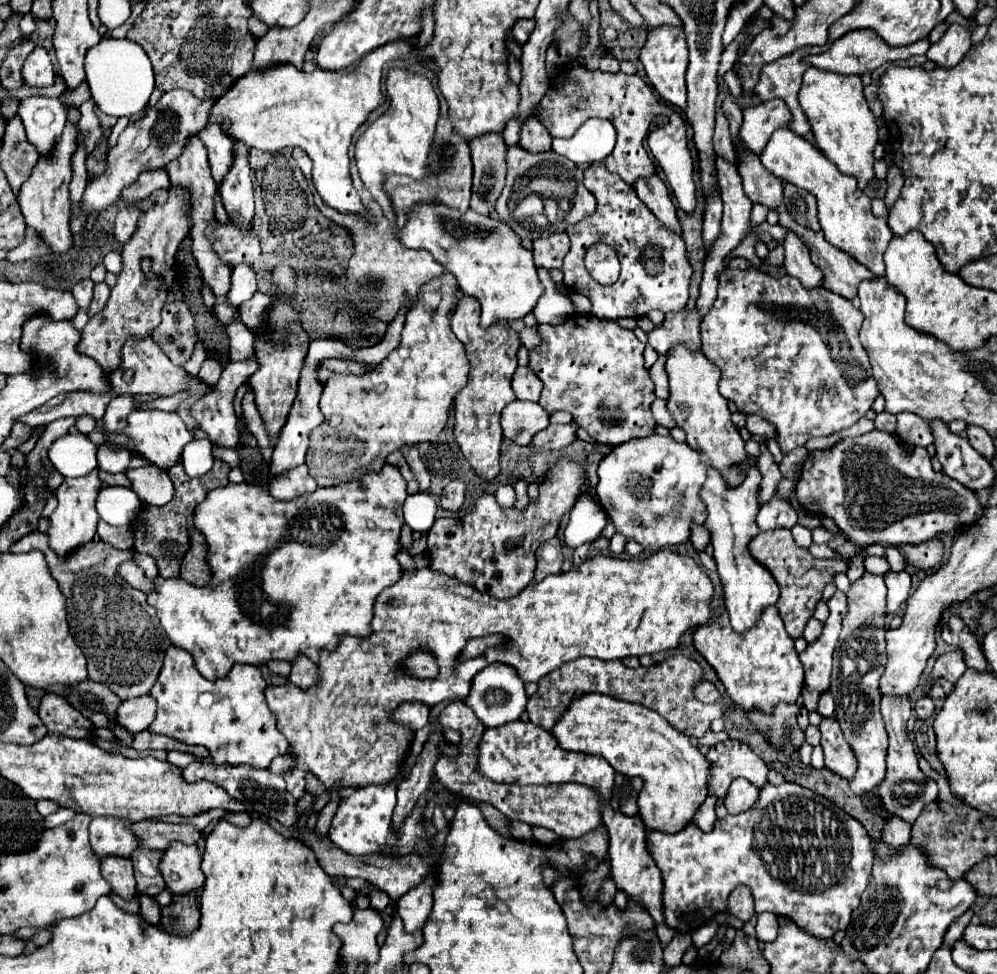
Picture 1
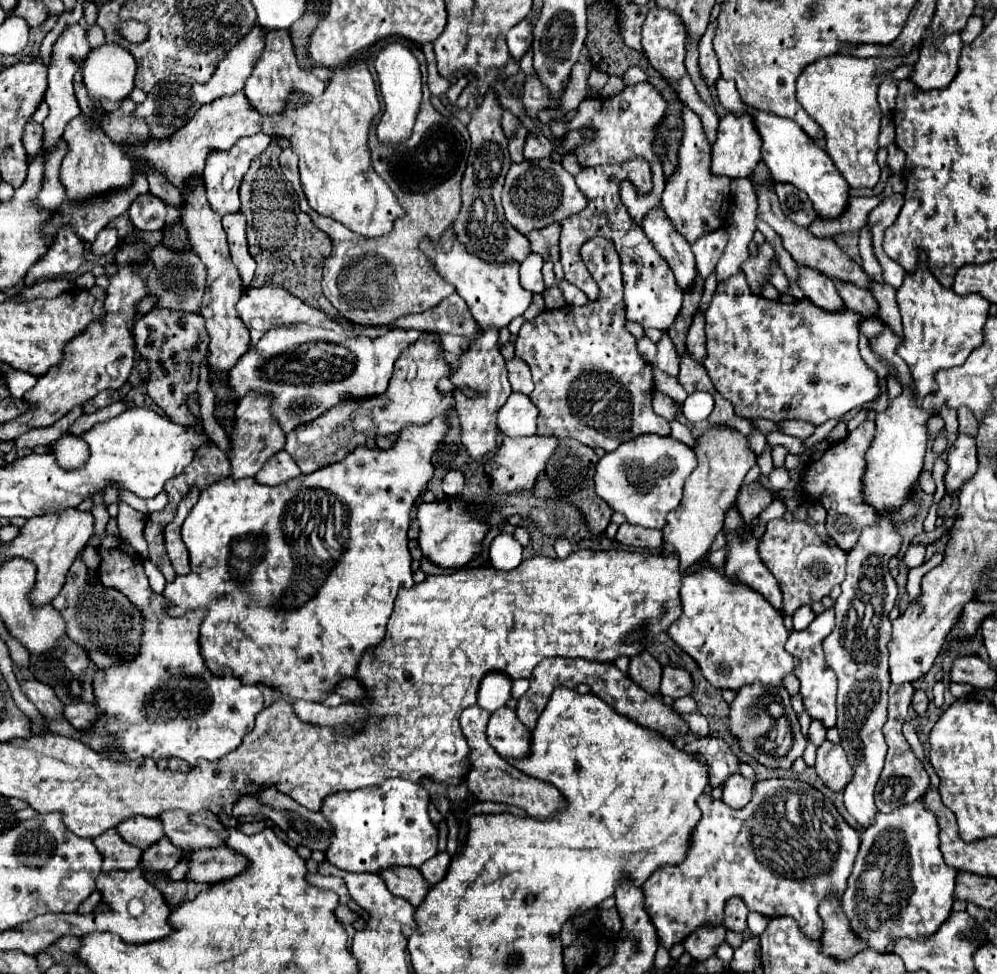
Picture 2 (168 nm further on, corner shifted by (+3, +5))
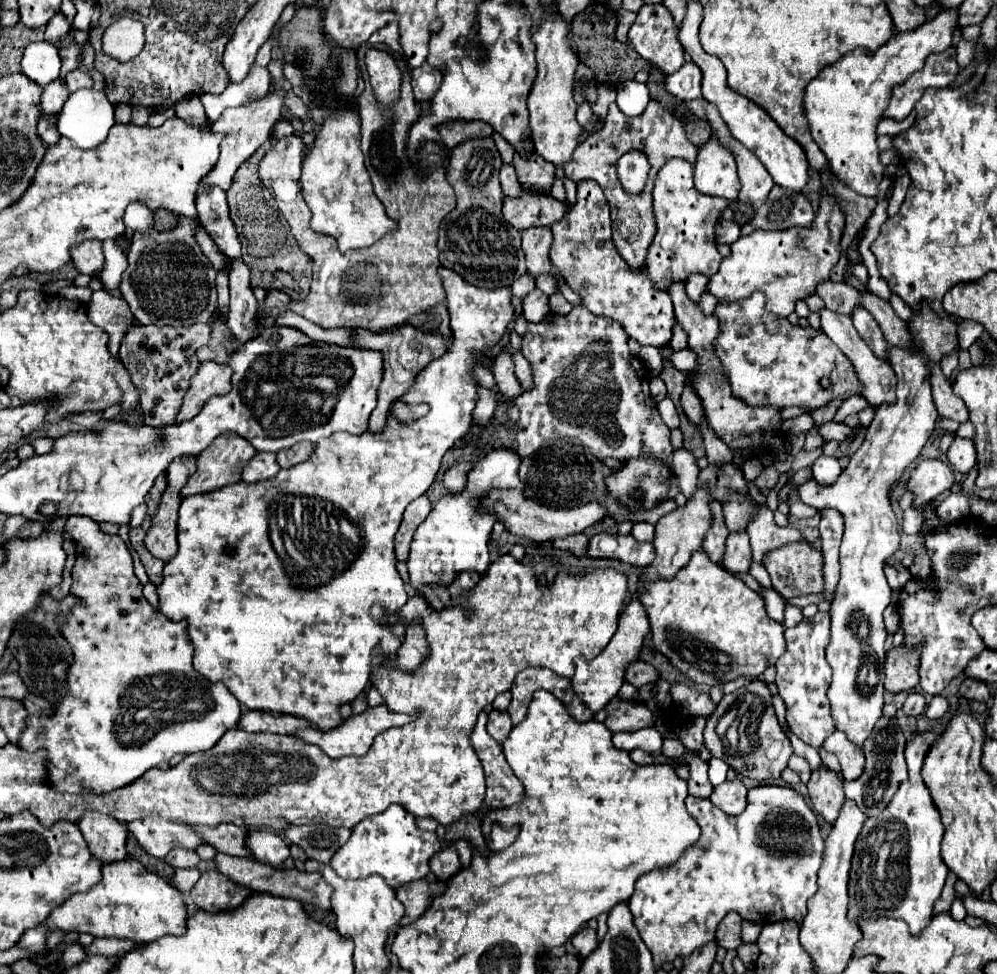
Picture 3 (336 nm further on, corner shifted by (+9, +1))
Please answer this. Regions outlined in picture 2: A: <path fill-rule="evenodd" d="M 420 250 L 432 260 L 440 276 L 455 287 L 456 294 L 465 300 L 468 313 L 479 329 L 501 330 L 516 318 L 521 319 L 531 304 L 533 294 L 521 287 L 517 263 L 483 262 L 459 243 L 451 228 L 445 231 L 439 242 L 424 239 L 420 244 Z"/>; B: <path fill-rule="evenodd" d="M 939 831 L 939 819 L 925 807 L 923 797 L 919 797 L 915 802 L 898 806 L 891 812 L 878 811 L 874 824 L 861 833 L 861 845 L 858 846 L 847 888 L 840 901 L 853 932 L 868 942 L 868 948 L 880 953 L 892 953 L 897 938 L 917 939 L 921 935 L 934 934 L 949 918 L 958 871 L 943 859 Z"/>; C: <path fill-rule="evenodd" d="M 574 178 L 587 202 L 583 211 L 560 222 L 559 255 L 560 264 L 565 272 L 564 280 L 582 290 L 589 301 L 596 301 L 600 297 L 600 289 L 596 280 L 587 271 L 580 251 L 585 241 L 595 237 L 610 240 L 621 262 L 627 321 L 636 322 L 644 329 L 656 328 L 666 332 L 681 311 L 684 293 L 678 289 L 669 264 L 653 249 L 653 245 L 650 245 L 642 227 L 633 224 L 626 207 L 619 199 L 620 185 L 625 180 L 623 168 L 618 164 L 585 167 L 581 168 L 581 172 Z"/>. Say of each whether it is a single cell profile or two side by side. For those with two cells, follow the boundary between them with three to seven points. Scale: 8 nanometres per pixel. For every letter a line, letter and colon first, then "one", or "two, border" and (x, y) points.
A: one
B: one
C: one

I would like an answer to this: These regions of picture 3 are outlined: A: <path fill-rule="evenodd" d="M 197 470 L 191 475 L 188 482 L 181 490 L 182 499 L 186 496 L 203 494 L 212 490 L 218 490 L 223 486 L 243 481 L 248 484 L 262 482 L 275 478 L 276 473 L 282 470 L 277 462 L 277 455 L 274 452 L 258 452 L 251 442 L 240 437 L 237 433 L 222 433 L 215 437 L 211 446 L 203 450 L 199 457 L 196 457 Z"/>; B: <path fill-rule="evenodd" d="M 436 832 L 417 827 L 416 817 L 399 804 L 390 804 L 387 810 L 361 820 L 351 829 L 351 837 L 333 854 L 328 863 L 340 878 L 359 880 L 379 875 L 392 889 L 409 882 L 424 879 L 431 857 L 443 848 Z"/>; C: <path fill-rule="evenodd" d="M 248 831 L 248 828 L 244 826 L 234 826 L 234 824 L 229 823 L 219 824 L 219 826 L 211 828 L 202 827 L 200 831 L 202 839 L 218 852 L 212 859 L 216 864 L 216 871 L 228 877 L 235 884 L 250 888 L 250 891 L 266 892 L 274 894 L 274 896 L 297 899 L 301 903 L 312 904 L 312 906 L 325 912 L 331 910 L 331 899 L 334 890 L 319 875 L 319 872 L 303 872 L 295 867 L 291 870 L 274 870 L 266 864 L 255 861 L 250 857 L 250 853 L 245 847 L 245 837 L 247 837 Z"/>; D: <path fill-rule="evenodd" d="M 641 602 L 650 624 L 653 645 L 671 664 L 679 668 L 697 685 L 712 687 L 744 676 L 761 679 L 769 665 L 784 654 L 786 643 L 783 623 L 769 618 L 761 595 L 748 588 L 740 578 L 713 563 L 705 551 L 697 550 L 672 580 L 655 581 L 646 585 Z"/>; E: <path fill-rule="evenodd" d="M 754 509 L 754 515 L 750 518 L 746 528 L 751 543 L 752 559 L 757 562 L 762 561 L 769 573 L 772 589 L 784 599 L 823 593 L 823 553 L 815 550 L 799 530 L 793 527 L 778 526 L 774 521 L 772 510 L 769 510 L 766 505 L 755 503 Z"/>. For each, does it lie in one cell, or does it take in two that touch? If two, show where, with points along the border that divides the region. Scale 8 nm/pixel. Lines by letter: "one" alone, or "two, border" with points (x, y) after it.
A: two, border (257, 451), (243, 467), (241, 480)
B: one
C: two, border (218, 853), (234, 855), (249, 857)
D: one
E: two, border (804, 540), (788, 541), (779, 545), (769, 550), (761, 558), (762, 560)

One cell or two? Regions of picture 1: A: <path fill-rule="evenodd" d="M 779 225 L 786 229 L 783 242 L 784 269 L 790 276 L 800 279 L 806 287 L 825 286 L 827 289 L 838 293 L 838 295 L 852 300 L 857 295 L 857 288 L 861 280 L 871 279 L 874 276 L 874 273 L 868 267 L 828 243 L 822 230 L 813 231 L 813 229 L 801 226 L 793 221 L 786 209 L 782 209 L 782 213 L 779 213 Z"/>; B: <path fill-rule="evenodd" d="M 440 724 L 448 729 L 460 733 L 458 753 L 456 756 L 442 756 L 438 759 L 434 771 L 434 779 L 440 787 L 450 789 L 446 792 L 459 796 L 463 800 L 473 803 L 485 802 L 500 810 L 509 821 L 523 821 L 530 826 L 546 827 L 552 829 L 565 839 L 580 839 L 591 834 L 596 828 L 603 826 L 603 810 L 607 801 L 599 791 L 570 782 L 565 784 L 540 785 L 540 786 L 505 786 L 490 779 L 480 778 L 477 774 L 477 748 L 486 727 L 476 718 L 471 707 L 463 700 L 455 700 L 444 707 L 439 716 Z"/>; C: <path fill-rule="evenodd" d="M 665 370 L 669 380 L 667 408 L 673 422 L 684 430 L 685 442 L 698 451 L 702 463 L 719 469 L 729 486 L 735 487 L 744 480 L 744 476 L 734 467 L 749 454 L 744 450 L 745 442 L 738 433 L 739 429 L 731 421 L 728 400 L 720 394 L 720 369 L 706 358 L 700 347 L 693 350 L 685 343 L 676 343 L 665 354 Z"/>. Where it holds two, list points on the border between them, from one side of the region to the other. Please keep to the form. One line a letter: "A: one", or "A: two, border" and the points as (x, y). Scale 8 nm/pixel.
A: two, border (786, 230), (792, 230), (804, 243), (808, 249), (811, 262), (820, 271), (823, 285)
B: one
C: one

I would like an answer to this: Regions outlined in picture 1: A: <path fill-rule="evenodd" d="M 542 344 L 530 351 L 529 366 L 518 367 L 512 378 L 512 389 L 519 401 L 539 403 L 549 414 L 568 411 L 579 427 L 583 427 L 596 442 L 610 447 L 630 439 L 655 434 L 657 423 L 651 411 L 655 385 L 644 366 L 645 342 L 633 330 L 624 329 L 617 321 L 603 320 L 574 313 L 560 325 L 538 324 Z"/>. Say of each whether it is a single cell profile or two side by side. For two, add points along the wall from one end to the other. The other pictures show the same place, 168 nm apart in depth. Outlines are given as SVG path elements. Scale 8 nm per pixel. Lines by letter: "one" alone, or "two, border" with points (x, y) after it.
A: two, border (529, 365), (529, 368), (542, 384), (538, 401)

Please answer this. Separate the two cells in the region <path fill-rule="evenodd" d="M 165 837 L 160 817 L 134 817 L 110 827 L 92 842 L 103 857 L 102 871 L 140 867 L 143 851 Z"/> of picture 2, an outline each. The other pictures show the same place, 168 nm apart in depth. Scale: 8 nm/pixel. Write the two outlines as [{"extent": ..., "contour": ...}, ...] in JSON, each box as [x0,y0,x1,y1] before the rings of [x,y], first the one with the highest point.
[{"extent":[116,817,165,850],"contour":[[[134,817],[116,826],[120,837],[129,844],[145,850],[165,837],[160,817]]]},{"extent":[92,827,144,871],"contour":[[[110,827],[92,842],[103,857],[102,871],[133,870],[140,867],[144,850],[129,844],[120,837],[116,827]]]}]

